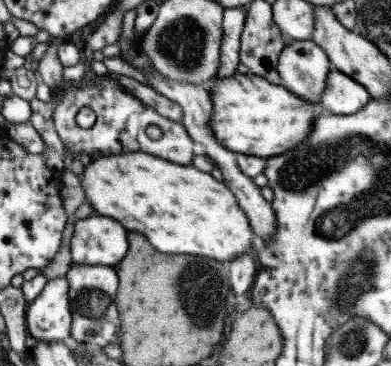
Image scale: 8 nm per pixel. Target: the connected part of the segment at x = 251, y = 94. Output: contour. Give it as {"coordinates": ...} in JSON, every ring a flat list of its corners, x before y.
{"coordinates":[[237,71,231,76,214,76,206,85,211,99,209,129,213,139,235,154,268,158,295,147,311,127,314,105,301,101,301,97,283,89,279,84,269,83,261,76]]}

